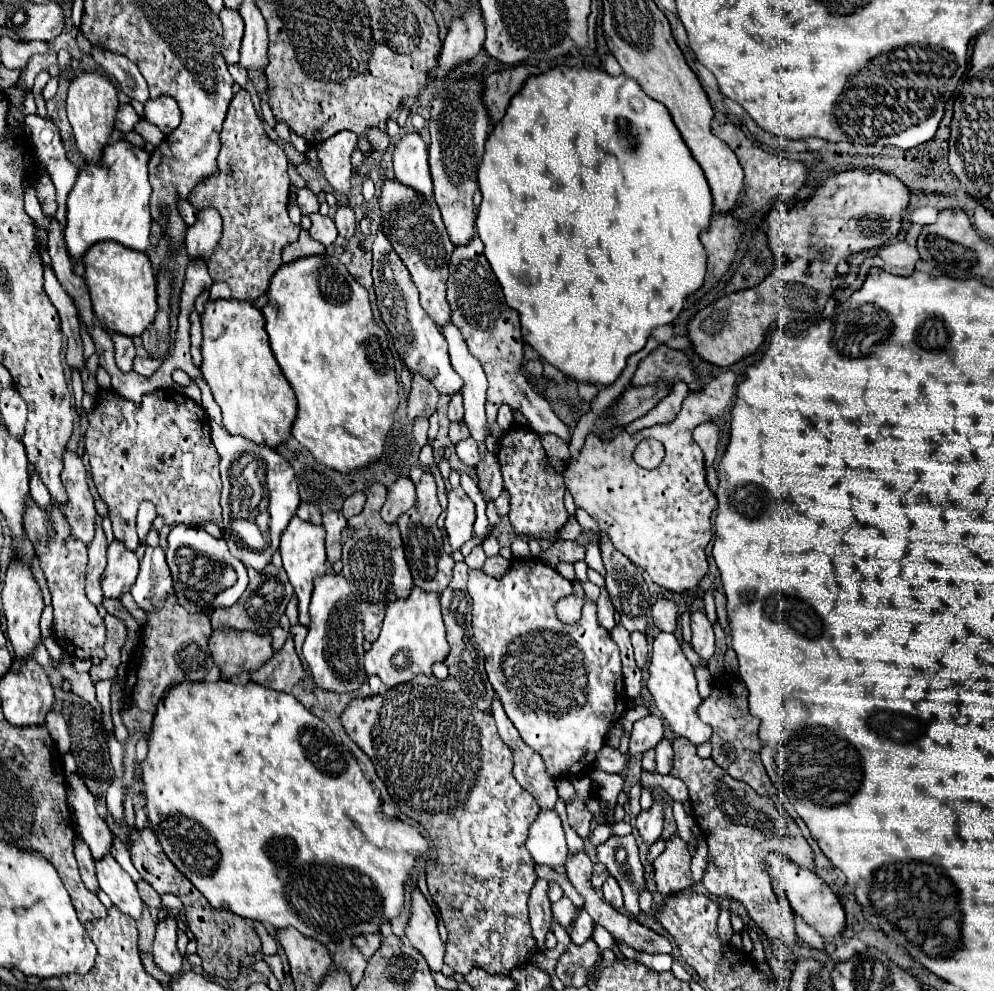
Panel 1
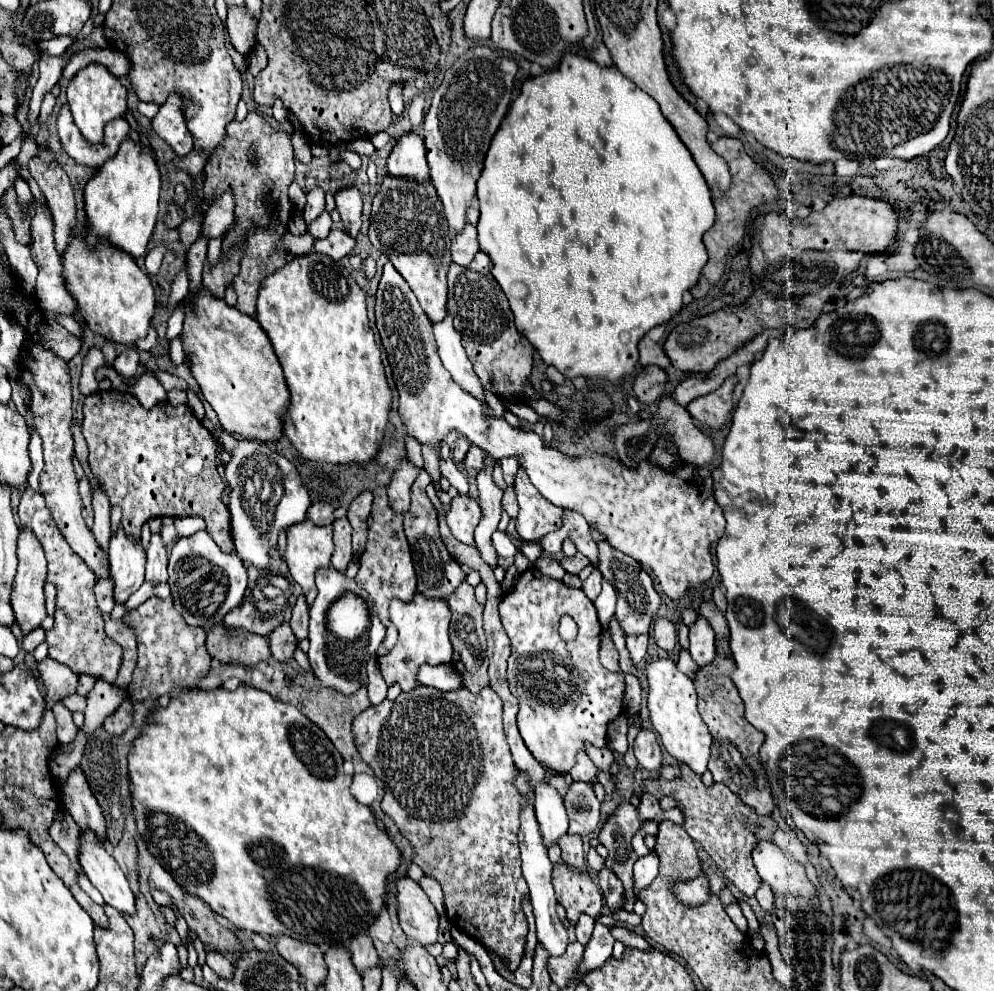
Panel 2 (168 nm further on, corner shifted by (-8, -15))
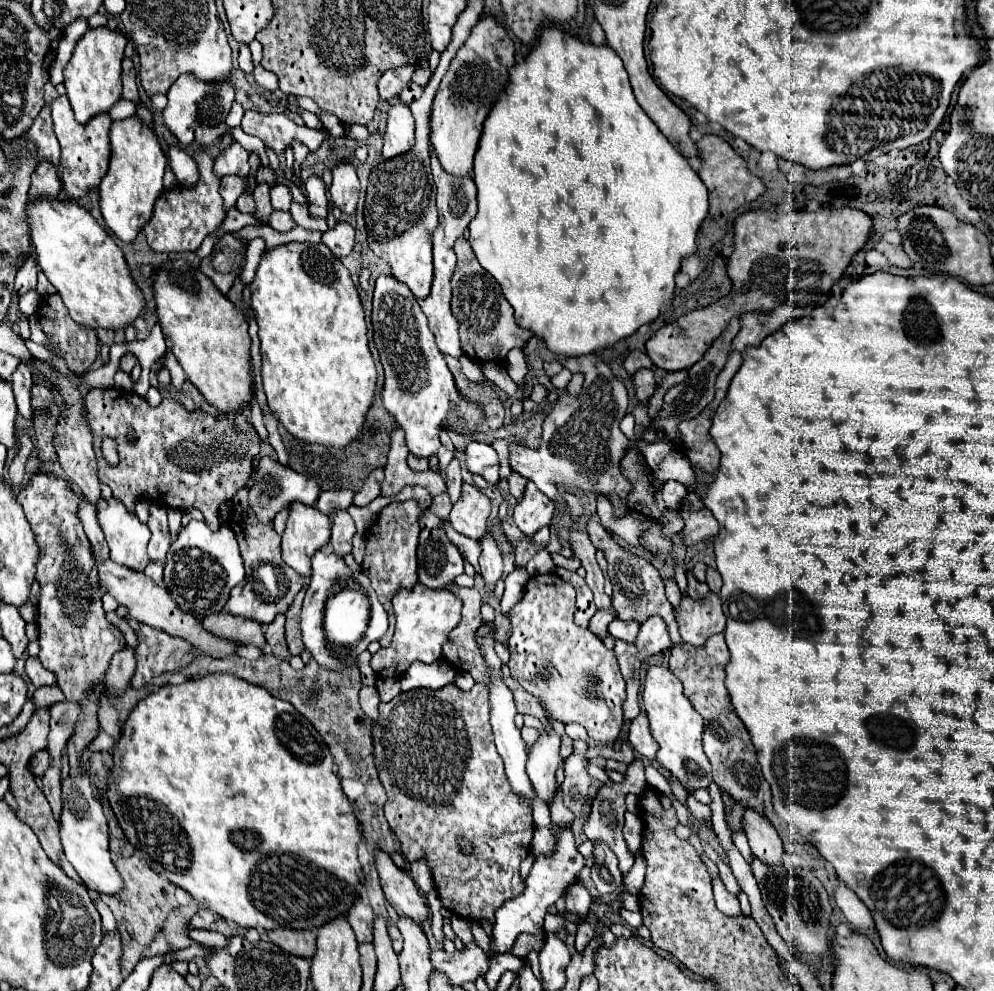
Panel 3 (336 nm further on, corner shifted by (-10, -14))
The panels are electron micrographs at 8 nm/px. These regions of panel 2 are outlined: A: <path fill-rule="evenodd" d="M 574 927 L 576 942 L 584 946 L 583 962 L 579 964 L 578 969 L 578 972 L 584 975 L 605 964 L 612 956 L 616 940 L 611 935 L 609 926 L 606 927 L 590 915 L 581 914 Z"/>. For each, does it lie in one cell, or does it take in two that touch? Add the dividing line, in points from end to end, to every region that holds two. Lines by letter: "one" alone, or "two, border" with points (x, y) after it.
A: two, border (596, 919), (592, 933), (583, 945)

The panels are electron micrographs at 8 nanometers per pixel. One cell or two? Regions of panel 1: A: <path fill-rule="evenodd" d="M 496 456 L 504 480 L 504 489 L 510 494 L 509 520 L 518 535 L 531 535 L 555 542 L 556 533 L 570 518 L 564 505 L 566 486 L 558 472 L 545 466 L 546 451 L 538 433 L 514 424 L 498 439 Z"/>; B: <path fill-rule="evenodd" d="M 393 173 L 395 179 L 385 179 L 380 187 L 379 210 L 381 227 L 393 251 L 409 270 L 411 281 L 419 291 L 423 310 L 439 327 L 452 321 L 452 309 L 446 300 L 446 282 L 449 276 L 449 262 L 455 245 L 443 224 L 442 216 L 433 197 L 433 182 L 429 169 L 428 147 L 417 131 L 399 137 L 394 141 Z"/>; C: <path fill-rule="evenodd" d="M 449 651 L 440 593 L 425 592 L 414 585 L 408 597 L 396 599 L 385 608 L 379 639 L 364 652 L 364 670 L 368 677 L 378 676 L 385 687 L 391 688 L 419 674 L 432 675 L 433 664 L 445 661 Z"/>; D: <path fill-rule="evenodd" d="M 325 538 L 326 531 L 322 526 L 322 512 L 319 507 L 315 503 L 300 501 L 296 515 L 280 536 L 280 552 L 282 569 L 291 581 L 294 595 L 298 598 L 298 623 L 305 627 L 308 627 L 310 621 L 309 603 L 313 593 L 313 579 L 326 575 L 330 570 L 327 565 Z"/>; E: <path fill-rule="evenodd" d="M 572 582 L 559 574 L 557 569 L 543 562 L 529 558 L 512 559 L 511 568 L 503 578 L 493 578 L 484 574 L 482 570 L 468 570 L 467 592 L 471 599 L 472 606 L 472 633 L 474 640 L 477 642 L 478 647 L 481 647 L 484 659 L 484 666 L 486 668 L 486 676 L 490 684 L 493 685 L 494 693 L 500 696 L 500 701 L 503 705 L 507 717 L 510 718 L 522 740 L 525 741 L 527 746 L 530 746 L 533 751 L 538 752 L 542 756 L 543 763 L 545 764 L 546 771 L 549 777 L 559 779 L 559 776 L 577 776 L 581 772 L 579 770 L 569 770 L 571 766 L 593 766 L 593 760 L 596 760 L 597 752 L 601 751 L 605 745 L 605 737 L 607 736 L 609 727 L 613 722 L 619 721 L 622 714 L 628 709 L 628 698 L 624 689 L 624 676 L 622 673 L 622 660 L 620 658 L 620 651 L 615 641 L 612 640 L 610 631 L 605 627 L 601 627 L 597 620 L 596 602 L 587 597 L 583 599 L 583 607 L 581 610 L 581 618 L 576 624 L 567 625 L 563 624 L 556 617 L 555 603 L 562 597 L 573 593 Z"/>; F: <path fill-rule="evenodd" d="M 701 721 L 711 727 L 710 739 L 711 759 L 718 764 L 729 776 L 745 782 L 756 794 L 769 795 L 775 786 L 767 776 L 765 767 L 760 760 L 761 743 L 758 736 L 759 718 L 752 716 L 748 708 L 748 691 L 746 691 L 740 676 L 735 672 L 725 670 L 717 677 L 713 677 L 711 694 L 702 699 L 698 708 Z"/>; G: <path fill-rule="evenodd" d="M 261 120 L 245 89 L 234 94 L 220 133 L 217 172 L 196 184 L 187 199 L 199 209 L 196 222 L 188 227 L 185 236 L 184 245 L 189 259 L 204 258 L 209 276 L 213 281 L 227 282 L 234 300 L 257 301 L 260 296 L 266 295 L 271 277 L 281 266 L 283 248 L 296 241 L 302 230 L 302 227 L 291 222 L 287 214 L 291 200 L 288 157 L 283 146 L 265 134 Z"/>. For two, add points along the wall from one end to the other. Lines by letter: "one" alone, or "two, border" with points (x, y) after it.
A: one
B: two, border (395, 179), (408, 184), (426, 198), (431, 199)
C: one
D: two, border (296, 515), (305, 521), (321, 525)
E: one
F: one
G: two, border (199, 210), (210, 205), (218, 212), (221, 219), (220, 237), (207, 261)

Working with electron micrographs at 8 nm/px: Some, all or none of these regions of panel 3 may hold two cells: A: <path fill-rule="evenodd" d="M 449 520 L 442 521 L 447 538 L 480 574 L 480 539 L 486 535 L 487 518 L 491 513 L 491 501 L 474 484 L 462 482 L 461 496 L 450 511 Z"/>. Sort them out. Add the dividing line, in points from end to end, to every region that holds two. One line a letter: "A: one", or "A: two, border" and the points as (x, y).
A: two, border (448, 520), (459, 533), (479, 541)

